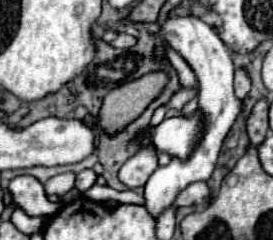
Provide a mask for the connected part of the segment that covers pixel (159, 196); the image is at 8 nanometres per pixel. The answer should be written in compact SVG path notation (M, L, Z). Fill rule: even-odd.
M172 16L172 18L166 18L166 22L156 24L152 34L158 40L166 42L166 46L174 48L196 72L198 82L200 82L200 108L198 108L198 112L202 114L202 124L204 124L202 138L198 142L198 146L194 146L194 150L188 154L188 158L186 160L172 158L170 164L158 166L154 170L154 174L150 176L148 184L144 186L146 210L152 216L158 216L164 208L168 208L176 200L180 190L184 190L188 184L210 178L210 174L216 166L222 142L224 142L228 130L232 128L236 116L242 110L242 100L238 100L234 96L234 88L232 88L234 64L232 64L230 50L220 40L220 36L214 32L214 28L210 28L208 24L204 24L196 16Z

